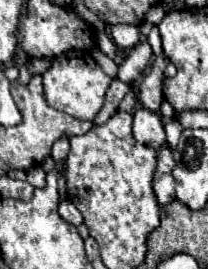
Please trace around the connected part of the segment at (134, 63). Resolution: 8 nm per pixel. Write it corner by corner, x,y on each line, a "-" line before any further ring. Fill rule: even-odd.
140,42
138,46
132,48
132,52
128,54
128,58
118,66
118,74
116,78
130,84
132,80
136,80
142,70
146,68
151,56
153,55
151,46
148,42

